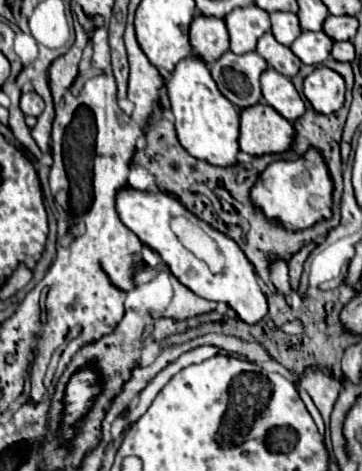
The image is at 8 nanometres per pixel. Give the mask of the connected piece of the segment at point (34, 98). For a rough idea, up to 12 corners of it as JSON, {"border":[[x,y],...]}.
{"border":[[23,92],[21,110],[39,116],[45,104],[37,92]]}

